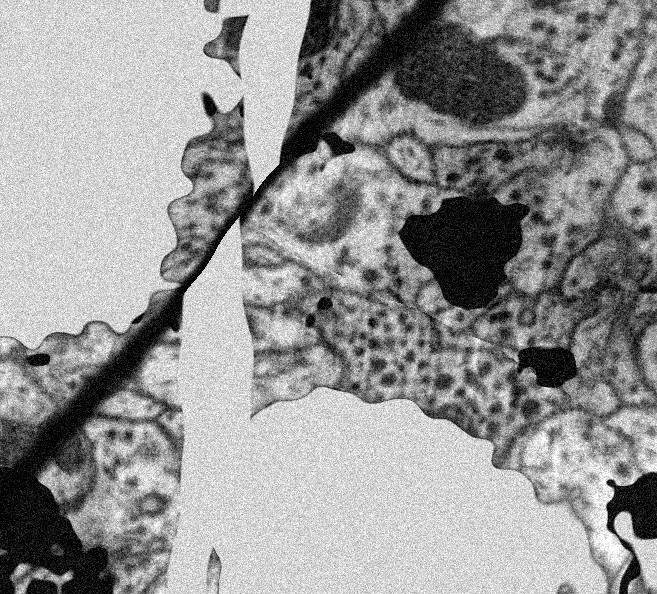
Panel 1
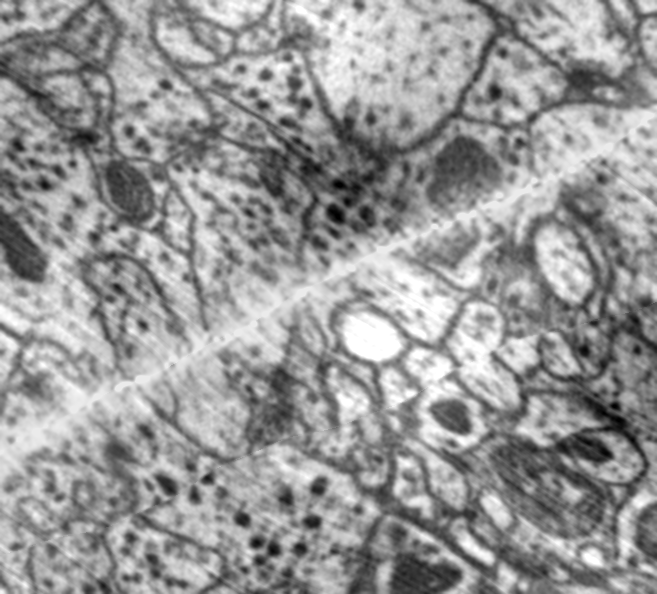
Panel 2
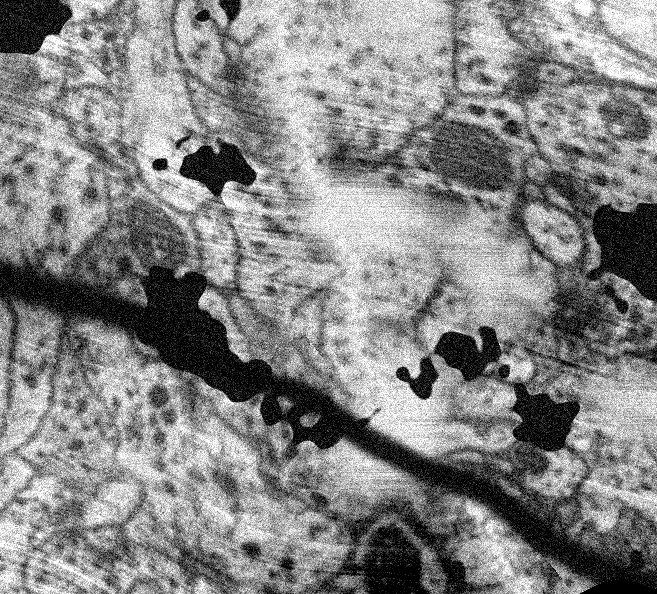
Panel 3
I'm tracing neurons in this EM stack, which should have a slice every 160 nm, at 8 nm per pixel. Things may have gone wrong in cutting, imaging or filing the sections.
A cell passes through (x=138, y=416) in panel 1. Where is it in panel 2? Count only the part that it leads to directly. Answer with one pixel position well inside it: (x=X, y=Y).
(x=477, y=342)

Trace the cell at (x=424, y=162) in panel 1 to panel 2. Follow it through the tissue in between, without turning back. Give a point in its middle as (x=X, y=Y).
(x=177, y=227)

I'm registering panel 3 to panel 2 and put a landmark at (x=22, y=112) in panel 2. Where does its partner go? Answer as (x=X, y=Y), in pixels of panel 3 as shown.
(x=55, y=132)

